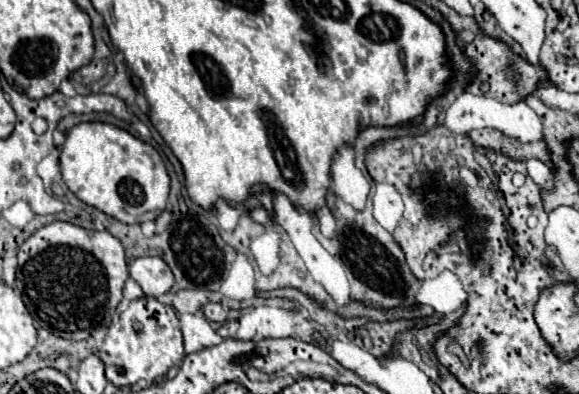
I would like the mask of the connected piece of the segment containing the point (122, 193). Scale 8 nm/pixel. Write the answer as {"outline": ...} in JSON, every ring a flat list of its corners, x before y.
{"outline":[[84,122,74,126,66,134,66,142,60,148,60,168,62,168,64,184,76,194,78,200,104,212,110,218,116,218,118,222,142,224,146,220,156,220,166,208,166,200,170,192,170,176,166,172,160,154,150,144,144,144,142,140,134,138,126,130,116,128,112,124]]}

